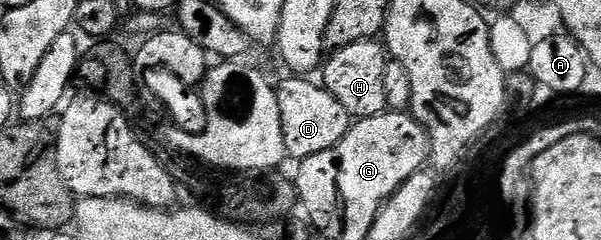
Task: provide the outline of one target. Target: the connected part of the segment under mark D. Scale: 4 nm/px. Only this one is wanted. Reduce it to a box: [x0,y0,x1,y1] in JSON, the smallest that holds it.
[276,78,351,162]

